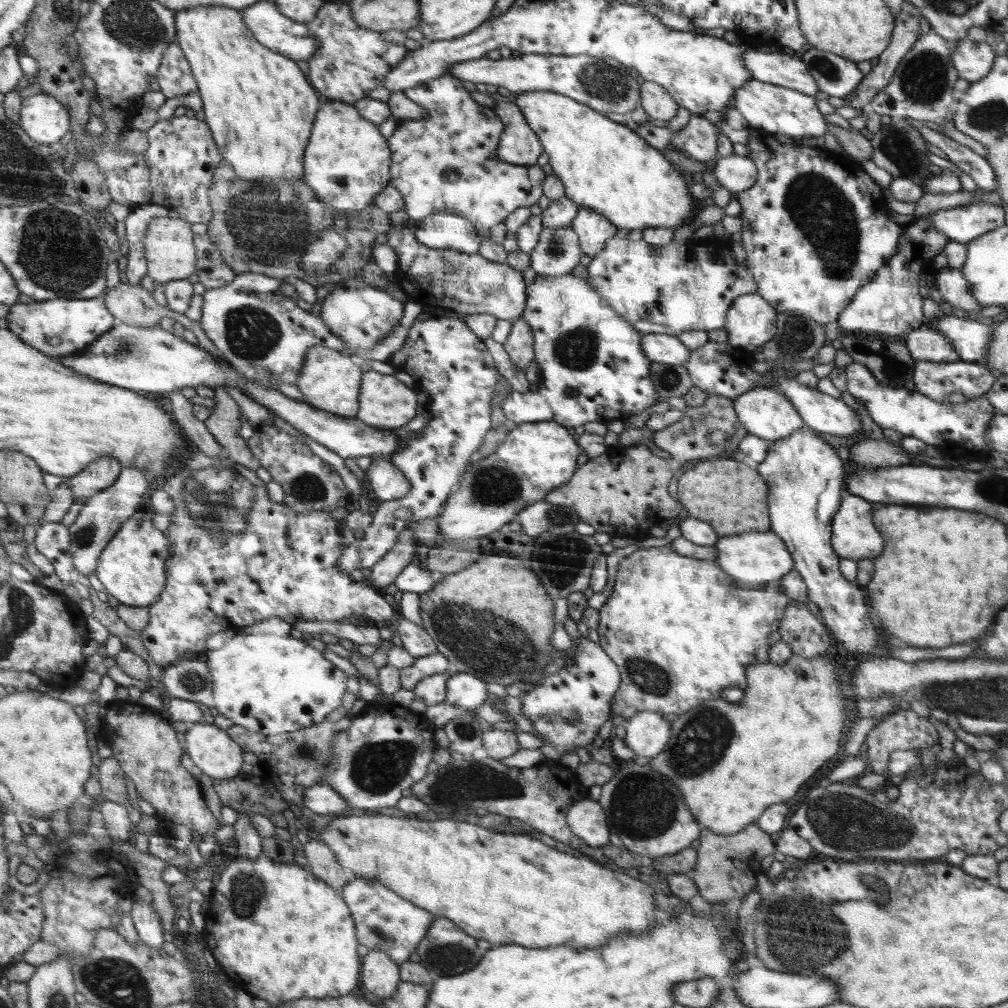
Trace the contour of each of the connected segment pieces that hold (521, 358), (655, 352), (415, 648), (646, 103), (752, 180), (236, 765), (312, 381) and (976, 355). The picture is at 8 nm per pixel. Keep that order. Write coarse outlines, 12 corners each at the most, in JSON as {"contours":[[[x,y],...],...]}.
{"contours":[[[521,316],[503,346],[522,372],[536,360],[534,334]],[[644,335],[651,361],[682,366],[693,354],[676,335]],[[400,613],[403,648],[418,659],[437,652],[432,638]],[[644,81],[639,105],[648,116],[670,120],[679,103],[657,82]],[[735,153],[718,160],[714,175],[732,194],[757,183],[757,164]],[[194,723],[189,756],[213,780],[243,773],[242,745]],[[314,346],[296,386],[310,405],[357,416],[362,370]],[[953,314],[926,324],[953,342],[962,361],[988,357],[995,325]]]}

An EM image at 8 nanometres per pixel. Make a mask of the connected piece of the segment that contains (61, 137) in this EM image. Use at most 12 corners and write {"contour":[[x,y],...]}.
{"contour":[[44,92],[25,99],[22,127],[38,142],[70,138],[69,107]]}

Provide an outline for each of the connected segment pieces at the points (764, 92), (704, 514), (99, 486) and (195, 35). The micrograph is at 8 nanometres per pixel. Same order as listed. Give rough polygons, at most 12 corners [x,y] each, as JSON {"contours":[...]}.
{"contours":[[[753,79],[736,110],[752,128],[793,140],[829,130],[816,100]],[[698,462],[679,504],[720,537],[772,529],[755,465]],[[108,456],[72,477],[78,502],[109,489],[124,465]],[[243,9],[177,10],[241,178],[298,180],[320,98]]]}

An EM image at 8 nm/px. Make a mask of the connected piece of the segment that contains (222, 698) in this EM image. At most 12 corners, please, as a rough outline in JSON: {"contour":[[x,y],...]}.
{"contour":[[292,636],[207,652],[215,712],[271,738],[322,722],[346,674]]}

